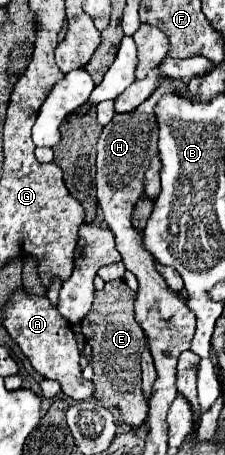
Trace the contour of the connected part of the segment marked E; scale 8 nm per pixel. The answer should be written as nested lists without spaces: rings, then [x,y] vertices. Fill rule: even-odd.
[[[123,279],[105,283],[103,291],[95,293],[95,301],[87,317],[81,321],[81,331],[93,347],[93,397],[109,409],[117,409],[127,425],[141,425],[147,417],[147,401],[141,391],[141,365],[139,357],[147,347],[145,333],[133,315],[135,293]]]

